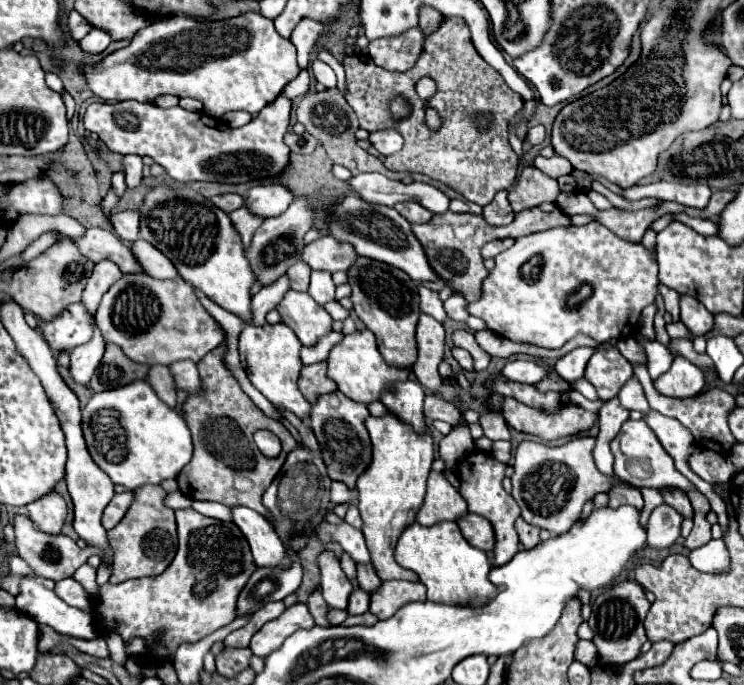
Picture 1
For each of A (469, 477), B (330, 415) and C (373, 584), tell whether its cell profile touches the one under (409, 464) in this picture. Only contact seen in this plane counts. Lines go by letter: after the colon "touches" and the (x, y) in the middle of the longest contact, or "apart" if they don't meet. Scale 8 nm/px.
A: apart
B: touches (371, 451)
C: touches (376, 572)

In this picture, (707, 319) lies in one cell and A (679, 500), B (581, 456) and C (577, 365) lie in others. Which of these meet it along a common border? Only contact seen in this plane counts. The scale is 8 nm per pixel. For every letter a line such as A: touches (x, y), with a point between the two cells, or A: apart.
A: apart
B: apart
C: apart

